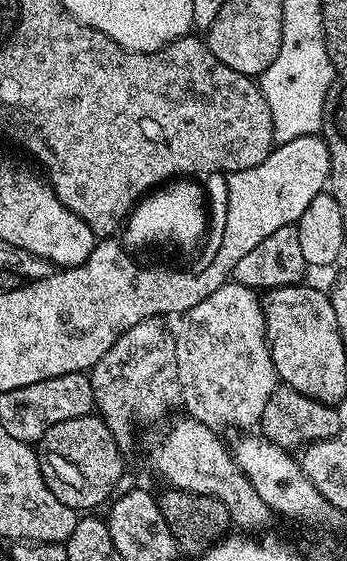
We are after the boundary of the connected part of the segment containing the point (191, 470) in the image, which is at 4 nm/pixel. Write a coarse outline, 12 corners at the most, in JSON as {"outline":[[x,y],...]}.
{"outline":[[181,415],[147,443],[172,488],[223,501],[239,531],[273,512],[218,432]]}

